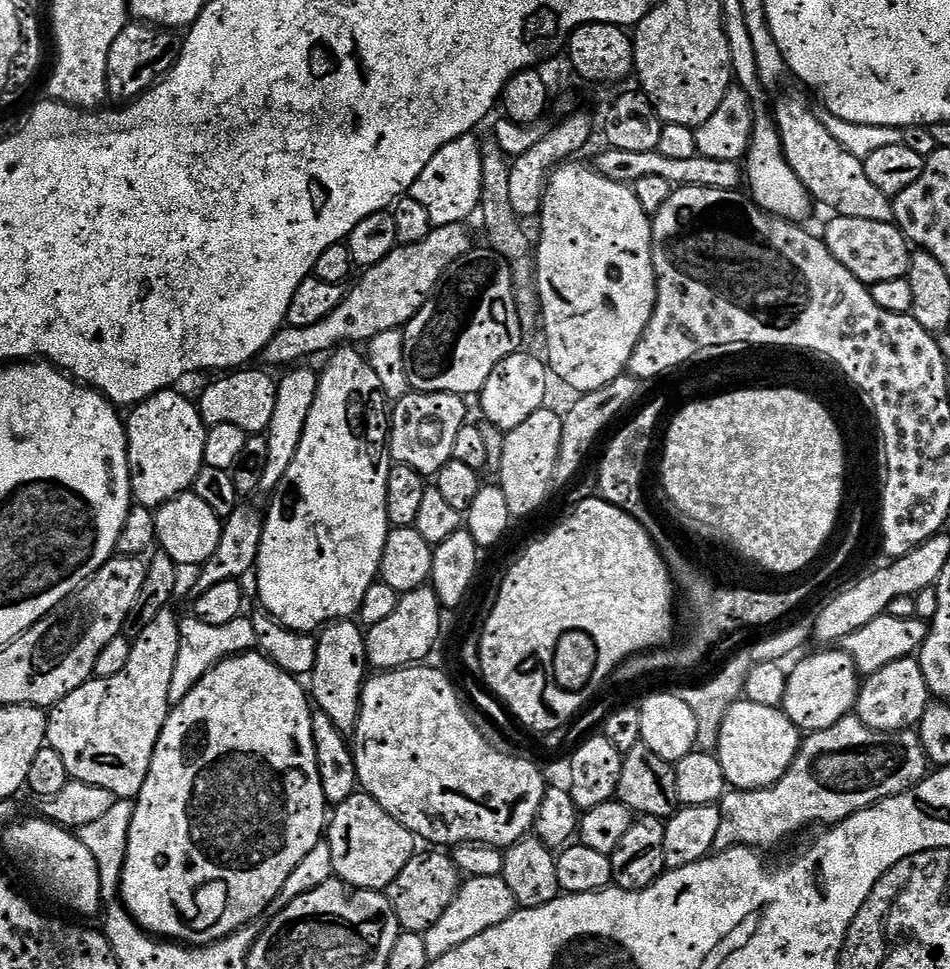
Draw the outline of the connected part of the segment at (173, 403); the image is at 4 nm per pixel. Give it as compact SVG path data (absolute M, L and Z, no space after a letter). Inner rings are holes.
M164 389L152 395L143 403L135 405L132 414L126 418L125 432L128 444L128 469L131 471L132 497L139 507L153 510L164 505L181 493L189 491L194 485L197 474L204 465L205 442L208 426L204 423L199 407L175 389Z

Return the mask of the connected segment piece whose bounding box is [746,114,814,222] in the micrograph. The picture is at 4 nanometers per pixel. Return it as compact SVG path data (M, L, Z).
M771 115L756 116L756 125L752 131L752 147L749 148L746 157L746 184L752 187L750 196L758 207L773 216L781 216L783 220L804 222L804 219L811 214L812 206L814 207L814 200L809 195L806 186L786 162L780 132Z

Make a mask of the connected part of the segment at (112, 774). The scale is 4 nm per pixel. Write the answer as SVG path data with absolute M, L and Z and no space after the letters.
M171 607L164 608L162 614L158 614L158 618L154 618L154 622L150 622L150 626L146 626L146 630L142 630L139 638L131 641L132 649L130 650L129 662L118 674L111 675L108 678L95 677L88 680L82 686L78 686L78 690L66 694L66 698L62 698L52 705L48 712L48 738L46 744L47 747L52 748L58 754L58 758L62 758L71 779L81 780L90 786L102 786L102 790L110 790L110 794L114 794L121 800L132 800L139 796L142 786L146 782L146 774L150 770L150 762L154 758L154 746L158 746L162 726L166 722L170 711L170 678L174 678L174 662L178 658L178 642L180 641L180 620L172 611Z

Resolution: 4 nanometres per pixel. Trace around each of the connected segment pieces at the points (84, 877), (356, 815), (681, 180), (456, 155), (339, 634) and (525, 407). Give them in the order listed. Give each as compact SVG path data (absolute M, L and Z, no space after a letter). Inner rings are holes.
M17 819L3 829L4 848L16 860L28 860L28 868L34 875L40 876L48 872L48 892L60 904L65 904L72 912L80 916L92 916L101 911L100 875L98 862L94 862L94 854L82 846L79 835L75 831L60 827L51 820Z
M357 794L346 802L335 805L326 824L326 843L330 846L330 858L335 879L344 881L353 890L384 890L398 874L402 866L417 855L417 837L402 826L374 798Z
M605 147L605 152L594 161L596 171L601 172L619 184L635 185L636 181L655 174L658 178L666 178L674 186L690 188L717 188L718 190L737 191L742 184L742 168L737 161L719 160L696 155L694 158L668 158L661 152L643 152L642 150L622 150L621 148Z
M469 134L442 146L430 162L426 162L426 170L418 174L410 196L426 206L426 214L430 214L433 225L464 224L472 215L476 216L482 194L483 170L481 141Z
M355 619L338 620L327 625L316 642L318 658L310 677L310 696L315 707L326 713L345 734L355 733L360 723L360 695L370 672L364 633L365 629Z
M527 350L510 354L486 378L484 388L478 394L480 408L484 411L483 419L498 427L504 433L514 430L514 426L522 426L530 414L545 407L548 396L548 380L550 369L543 359L531 356Z

